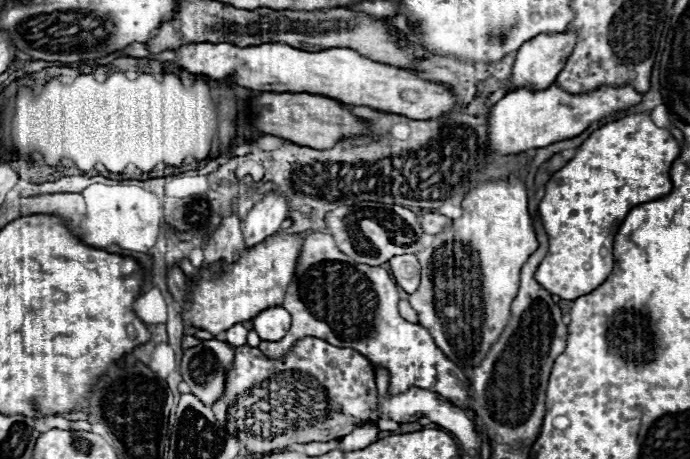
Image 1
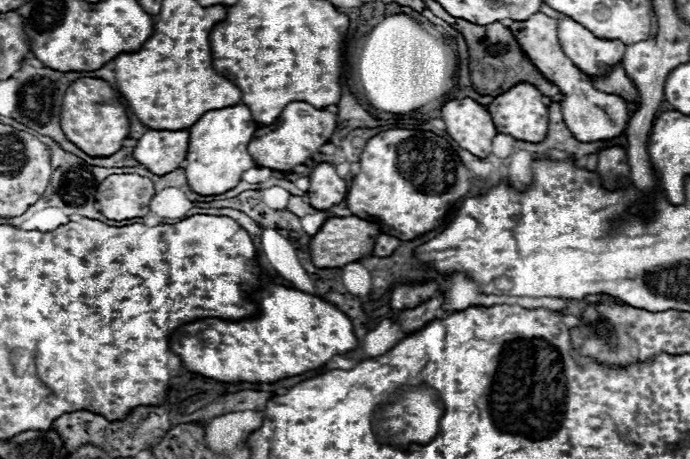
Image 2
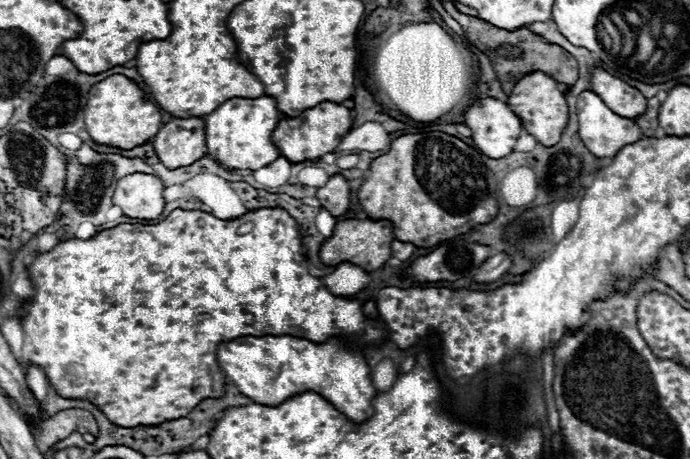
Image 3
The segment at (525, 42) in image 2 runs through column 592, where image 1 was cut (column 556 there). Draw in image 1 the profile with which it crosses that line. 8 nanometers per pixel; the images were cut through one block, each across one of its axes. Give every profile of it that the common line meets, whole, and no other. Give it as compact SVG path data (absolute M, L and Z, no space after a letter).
M552 84L542 92L532 92L528 88L508 92L500 102L496 102L488 116L488 144L496 148L502 156L512 152L526 152L530 148L544 148L554 144L556 140L568 140L572 136L582 134L590 124L612 116L616 112L624 112L636 106L642 100L642 94L630 86L612 88L604 86L590 94L574 96Z

